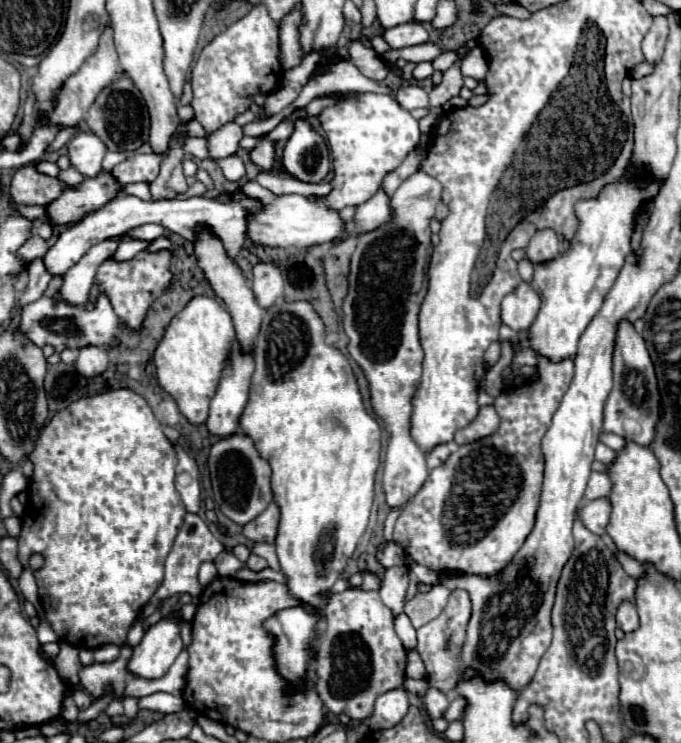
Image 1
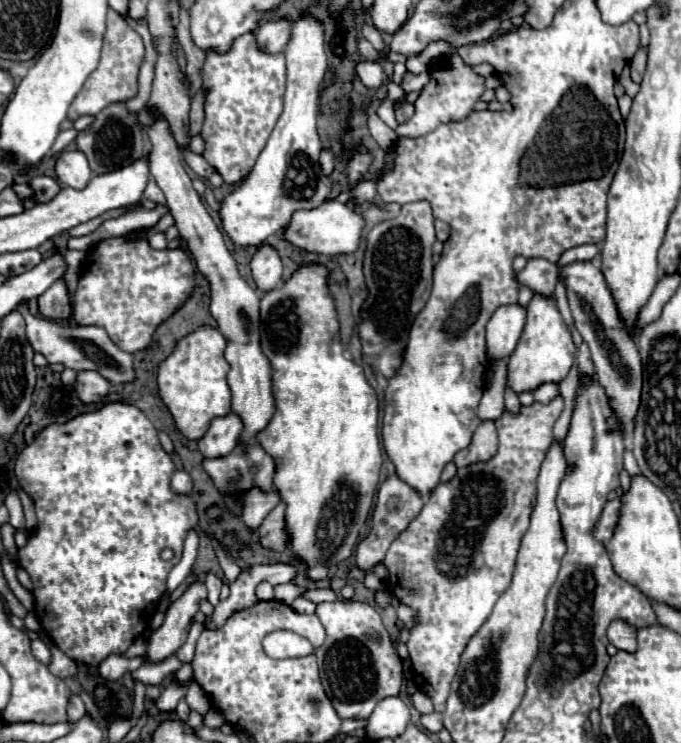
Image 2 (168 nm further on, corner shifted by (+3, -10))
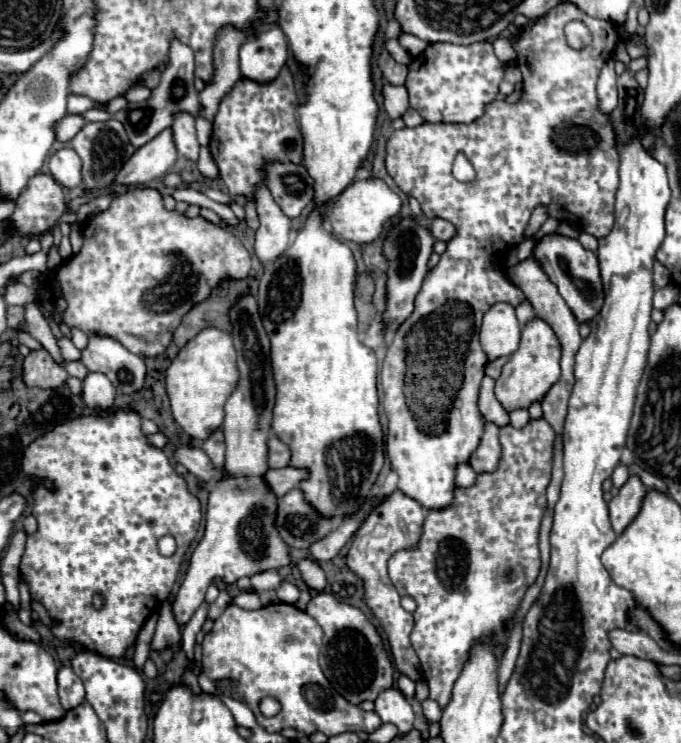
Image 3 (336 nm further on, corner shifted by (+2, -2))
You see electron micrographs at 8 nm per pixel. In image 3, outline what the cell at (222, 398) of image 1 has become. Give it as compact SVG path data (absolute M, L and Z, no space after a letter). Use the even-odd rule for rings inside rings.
M216 431L214 435L210 435L210 437L202 443L202 451L212 459L212 463L214 463L216 469L222 469L222 467L224 467L224 451L226 451L222 431Z

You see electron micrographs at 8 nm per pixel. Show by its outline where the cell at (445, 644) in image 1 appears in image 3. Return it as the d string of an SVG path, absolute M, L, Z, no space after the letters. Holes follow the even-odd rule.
M530 421L524 429L512 429L512 425L500 429L502 459L494 473L478 475L476 483L468 489L458 487L450 507L440 511L428 511L424 521L424 533L414 549L398 551L388 561L388 573L400 595L416 599L418 609L414 611L414 629L410 635L412 647L420 657L426 683L430 687L430 699L444 709L452 697L454 681L460 677L464 663L470 657L474 641L488 637L492 639L494 655L500 659L506 651L508 631L506 623L516 615L524 593L534 585L542 561L538 549L540 523L548 509L546 489L552 477L556 433L544 421Z

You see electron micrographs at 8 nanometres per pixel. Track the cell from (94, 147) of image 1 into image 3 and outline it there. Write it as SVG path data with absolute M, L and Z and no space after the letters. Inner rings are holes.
M62 147L58 149L52 157L50 157L50 173L52 177L68 189L74 189L82 183L82 175L80 175L80 157L76 155L76 151L72 151L72 147Z

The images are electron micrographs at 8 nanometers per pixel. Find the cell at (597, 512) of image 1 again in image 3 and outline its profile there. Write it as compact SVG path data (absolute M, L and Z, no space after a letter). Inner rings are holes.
M630 475L630 479L620 487L618 495L612 497L608 507L610 507L610 523L616 535L620 535L628 527L628 523L632 523L632 519L638 515L646 493L648 489L640 481L640 477Z

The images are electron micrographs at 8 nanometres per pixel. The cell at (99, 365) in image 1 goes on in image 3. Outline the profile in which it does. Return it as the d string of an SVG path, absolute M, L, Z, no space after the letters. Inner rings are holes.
M90 373L84 381L82 381L82 399L84 403L94 409L94 411L106 411L114 405L114 395L116 389L112 387L110 379L106 375L100 373Z

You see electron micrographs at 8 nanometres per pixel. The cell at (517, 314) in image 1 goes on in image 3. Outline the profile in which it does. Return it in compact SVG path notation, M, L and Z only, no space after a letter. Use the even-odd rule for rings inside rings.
M496 303L488 309L480 329L480 343L490 361L512 355L518 349L522 327L516 319L514 307L508 303Z

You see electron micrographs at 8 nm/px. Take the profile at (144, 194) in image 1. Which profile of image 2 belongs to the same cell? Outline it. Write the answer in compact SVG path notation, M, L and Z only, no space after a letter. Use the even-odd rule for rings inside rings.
M153 179L147 183L147 187L145 187L145 191L143 191L143 197L149 199L149 201L153 201L153 203L159 203L159 205L165 203L165 199L163 199L163 191L157 187L157 183L155 183Z

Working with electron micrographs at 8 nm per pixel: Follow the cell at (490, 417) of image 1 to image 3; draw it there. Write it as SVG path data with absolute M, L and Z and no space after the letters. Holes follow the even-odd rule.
M486 423L484 427L484 435L480 441L480 447L474 451L472 459L470 459L470 467L476 473L492 473L498 467L500 461L500 441L498 441L498 427L494 423Z

